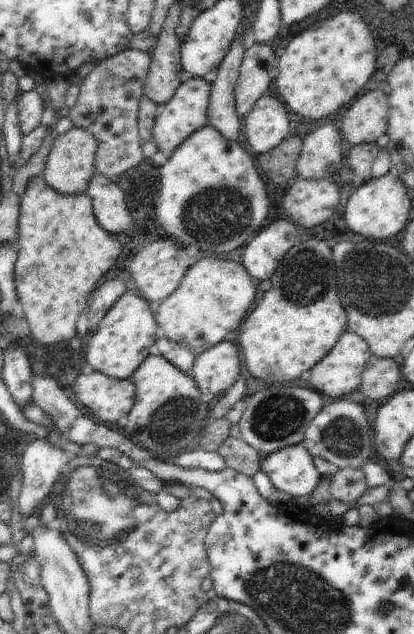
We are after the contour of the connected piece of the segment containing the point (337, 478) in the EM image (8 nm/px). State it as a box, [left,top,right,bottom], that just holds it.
[330,468,368,508]

